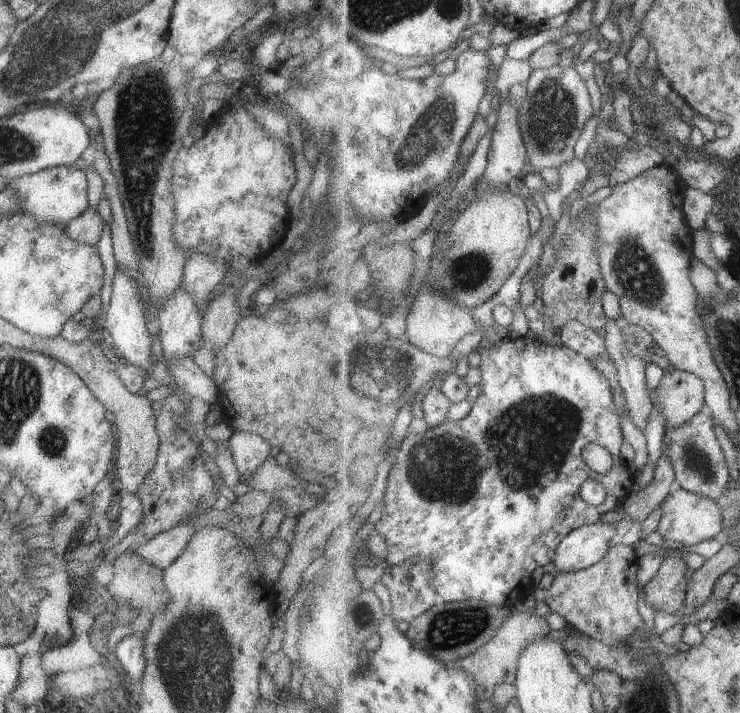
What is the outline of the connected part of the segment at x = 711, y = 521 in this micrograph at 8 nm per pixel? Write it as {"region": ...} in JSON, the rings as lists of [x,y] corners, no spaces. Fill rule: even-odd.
{"region":[[[681,488],[674,494],[670,494],[664,502],[664,518],[658,532],[664,538],[664,546],[670,544],[682,544],[682,546],[696,546],[706,540],[723,540],[724,536],[724,510],[723,502],[712,500],[708,496]]]}

